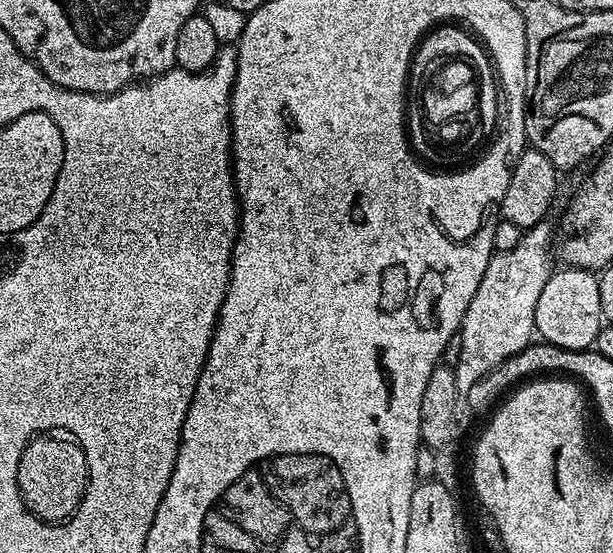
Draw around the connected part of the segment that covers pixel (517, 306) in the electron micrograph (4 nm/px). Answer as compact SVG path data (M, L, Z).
M548 221L535 224L522 233L515 248L496 251L487 264L487 272L483 272L479 289L471 296L471 304L461 321L463 348L459 364L453 368L461 395L468 396L475 380L483 380L491 368L499 368L503 360L523 352L534 341L535 304L539 304L543 284L547 284L555 269L551 257L555 250L555 230L549 225Z

